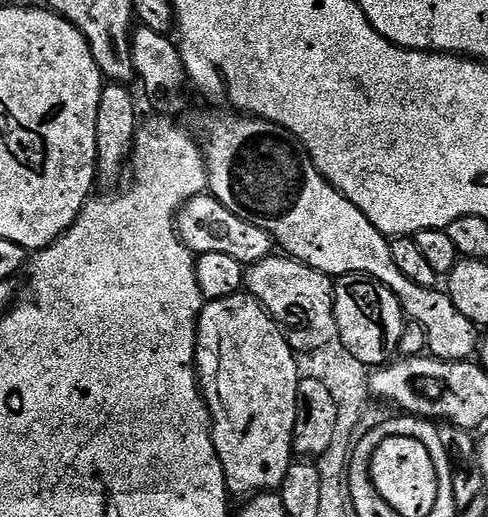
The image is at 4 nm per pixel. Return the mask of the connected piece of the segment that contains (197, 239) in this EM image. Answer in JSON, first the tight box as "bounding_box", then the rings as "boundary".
{"bounding_box":[177,193,277,265],"boundary":[[[210,193],[190,199],[179,210],[177,226],[183,244],[194,251],[196,256],[205,253],[226,253],[228,257],[233,257],[244,265],[250,265],[270,258],[277,247],[275,240],[269,233],[265,233],[265,229],[253,225],[250,219],[237,217],[237,213],[225,209],[225,205],[221,205],[221,201]]]}

